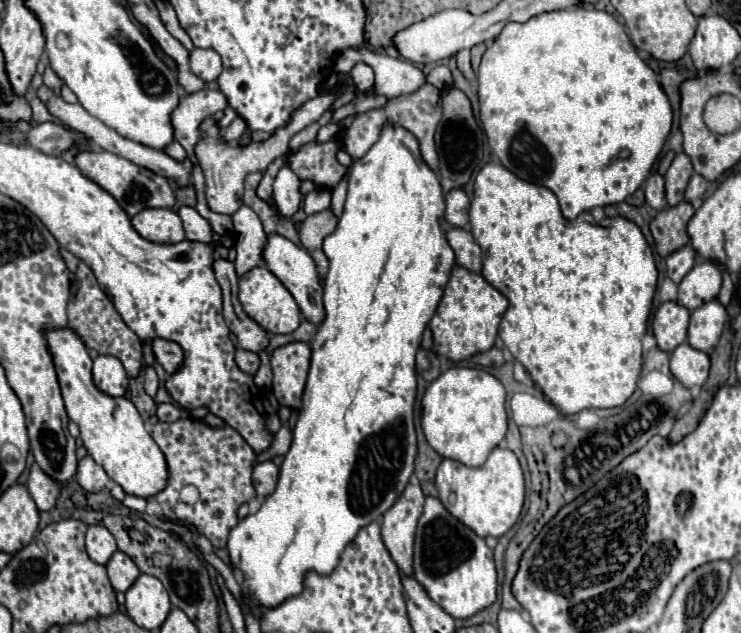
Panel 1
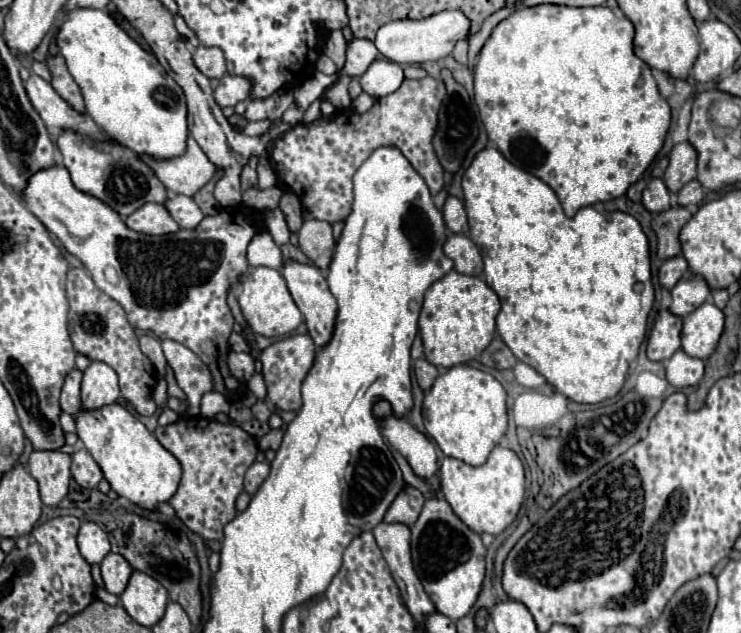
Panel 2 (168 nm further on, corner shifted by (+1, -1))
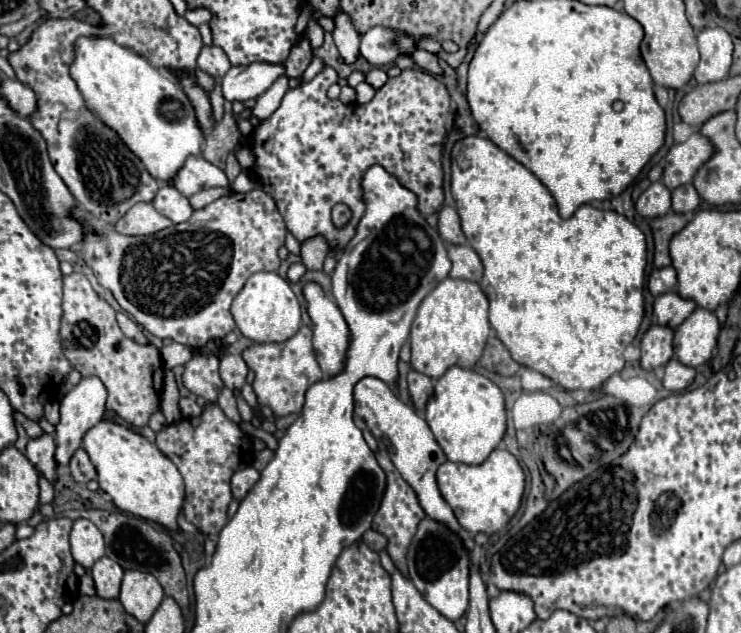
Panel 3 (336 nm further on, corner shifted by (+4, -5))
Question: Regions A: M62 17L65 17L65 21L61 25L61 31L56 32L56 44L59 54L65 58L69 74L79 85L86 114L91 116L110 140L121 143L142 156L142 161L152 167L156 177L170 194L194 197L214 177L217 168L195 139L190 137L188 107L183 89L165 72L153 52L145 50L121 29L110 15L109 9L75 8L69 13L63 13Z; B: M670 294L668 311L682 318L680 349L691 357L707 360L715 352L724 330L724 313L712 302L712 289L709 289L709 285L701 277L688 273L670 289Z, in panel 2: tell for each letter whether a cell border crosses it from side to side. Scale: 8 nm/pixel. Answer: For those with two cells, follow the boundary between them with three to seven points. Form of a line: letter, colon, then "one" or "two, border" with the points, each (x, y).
A: two, border (189, 135), (184, 152), (178, 156), (164, 159), (153, 158), (148, 155), (142, 156)
B: two, border (710, 299), (708, 298), (699, 304), (682, 318)

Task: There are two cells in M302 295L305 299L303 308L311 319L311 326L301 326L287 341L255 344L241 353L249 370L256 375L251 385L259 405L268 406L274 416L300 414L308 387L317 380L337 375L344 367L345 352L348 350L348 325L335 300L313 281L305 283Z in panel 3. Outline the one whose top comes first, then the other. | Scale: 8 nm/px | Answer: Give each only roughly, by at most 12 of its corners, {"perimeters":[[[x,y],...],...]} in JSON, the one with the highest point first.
{"perimeters":[[[320,284],[302,287],[325,378],[344,367],[348,325]],[[311,326],[241,353],[259,405],[300,414],[325,378]]]}

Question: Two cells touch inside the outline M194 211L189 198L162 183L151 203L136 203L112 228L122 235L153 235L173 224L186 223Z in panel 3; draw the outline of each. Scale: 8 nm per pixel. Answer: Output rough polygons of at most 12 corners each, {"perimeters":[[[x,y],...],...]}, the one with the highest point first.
{"perimeters":[[[161,184],[151,202],[173,224],[186,223],[195,211],[189,198]],[[136,203],[112,228],[146,236],[173,225],[151,203]]]}

